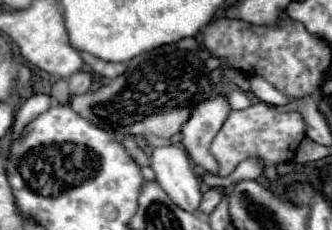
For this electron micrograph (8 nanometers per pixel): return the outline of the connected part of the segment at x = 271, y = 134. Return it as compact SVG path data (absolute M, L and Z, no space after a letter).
M252 104L244 110L230 112L228 120L212 140L210 154L218 162L218 176L228 176L246 158L258 158L262 164L262 176L268 180L276 180L276 166L282 162L292 162L304 138L306 128L300 112L278 112L270 104Z

